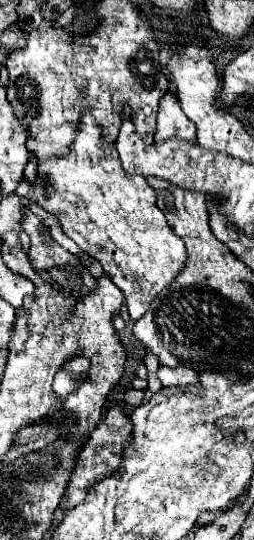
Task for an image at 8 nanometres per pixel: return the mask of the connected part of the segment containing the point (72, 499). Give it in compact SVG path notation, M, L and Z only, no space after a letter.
M111 405L109 411L107 411L107 415L91 431L87 443L79 451L79 457L75 461L75 469L73 469L71 479L69 479L69 485L67 485L67 497L69 499L65 501L65 509L71 509L77 503L81 503L85 499L85 495L87 495L85 491L95 481L101 481L109 473L109 469L117 469L117 465L121 465L121 453L123 453L129 437L131 437L131 421L129 421L129 415L125 413L125 409L121 405Z

